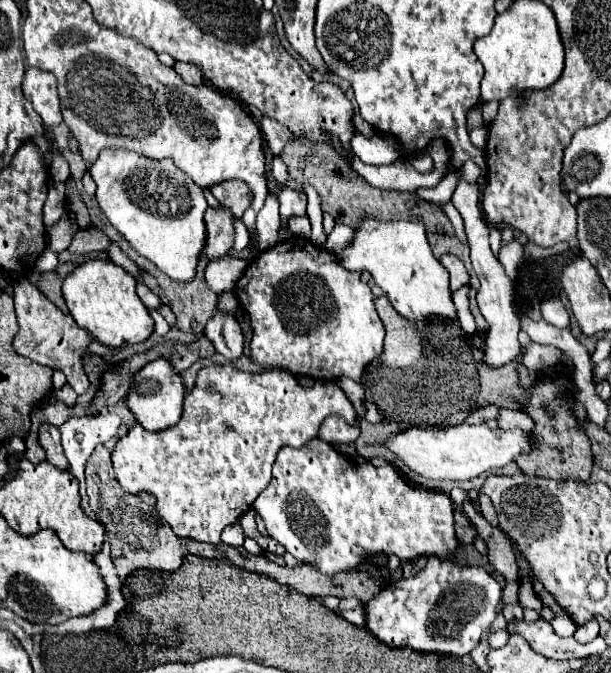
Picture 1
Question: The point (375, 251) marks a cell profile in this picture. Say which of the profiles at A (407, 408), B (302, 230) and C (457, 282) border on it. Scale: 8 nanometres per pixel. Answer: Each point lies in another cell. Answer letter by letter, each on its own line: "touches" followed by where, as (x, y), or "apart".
A: touches (410, 319)
B: apart
C: touches (447, 273)

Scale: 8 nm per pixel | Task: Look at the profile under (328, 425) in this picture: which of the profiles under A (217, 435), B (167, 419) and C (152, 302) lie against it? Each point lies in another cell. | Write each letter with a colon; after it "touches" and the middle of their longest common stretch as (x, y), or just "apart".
A: touches (339, 415)
B: apart
C: apart

